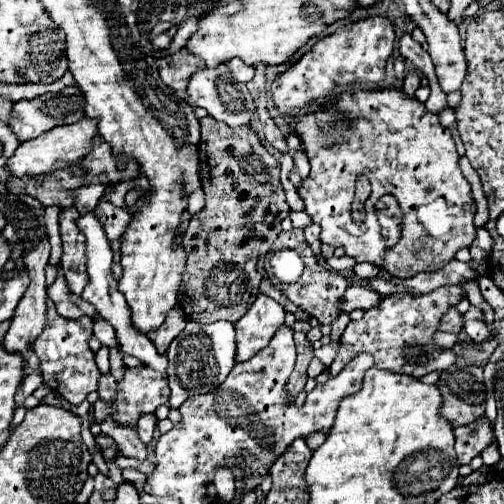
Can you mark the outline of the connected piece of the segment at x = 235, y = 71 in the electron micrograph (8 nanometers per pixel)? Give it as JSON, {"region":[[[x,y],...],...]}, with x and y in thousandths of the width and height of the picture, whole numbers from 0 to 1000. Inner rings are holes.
{"region":[[[462,115],[458,123],[450,123],[458,135],[458,147],[470,163],[494,163],[506,151],[506,131],[494,131],[486,123],[478,123],[474,115]]]}

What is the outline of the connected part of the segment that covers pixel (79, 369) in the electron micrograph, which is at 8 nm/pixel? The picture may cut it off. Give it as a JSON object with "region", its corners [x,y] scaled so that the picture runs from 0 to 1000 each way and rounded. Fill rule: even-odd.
{"region":[[[93,603],[93,643],[85,651],[85,663],[69,679],[69,698],[81,714],[89,762],[141,802],[161,802],[177,778],[192,774],[192,754],[200,738],[188,722],[188,702],[173,687],[181,667],[181,635],[121,635],[121,627],[109,619],[109,607]]]}

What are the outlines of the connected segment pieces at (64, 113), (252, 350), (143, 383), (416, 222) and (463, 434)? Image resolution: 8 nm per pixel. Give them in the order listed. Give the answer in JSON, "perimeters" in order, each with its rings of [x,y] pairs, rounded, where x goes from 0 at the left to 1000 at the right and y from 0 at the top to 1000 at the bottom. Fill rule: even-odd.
{"perimeters":[[[[153,171],[117,183],[117,194],[81,190],[69,198],[42,198],[26,210],[22,254],[42,282],[65,278],[85,262],[121,250],[149,246],[169,230],[169,194]]],[[[514,583],[490,623],[466,639],[470,659],[470,698],[466,718],[490,718],[522,694],[554,647],[565,639],[565,615],[542,591]]],[[[280,726],[280,730],[248,730],[244,750],[232,758],[232,790],[224,798],[204,798],[200,790],[185,802],[188,810],[188,837],[200,841],[208,837],[208,829],[224,829],[224,837],[232,837],[236,845],[272,845],[276,825],[284,821],[304,821],[319,802],[335,798],[335,766],[331,766],[331,750],[323,742],[312,742],[304,730],[296,726]]],[[[776,171],[776,175],[756,175],[756,179],[712,175],[712,179],[700,179],[700,183],[681,183],[681,187],[673,187],[673,194],[665,198],[661,210],[617,214],[613,222],[605,222],[605,226],[581,234],[581,238],[573,242],[573,250],[577,250],[577,258],[597,274],[597,282],[601,282],[601,290],[605,290],[605,306],[613,310],[613,321],[617,321],[613,353],[605,353],[605,357],[597,361],[593,385],[597,385],[597,393],[601,393],[605,409],[609,409],[609,425],[621,433],[625,444],[637,448],[637,480],[641,480],[641,484],[653,484],[653,488],[681,488],[685,500],[688,500],[688,508],[704,512],[708,520],[744,524],[744,528],[752,528],[752,532],[764,532],[772,544],[780,544],[780,548],[788,548],[788,552],[815,552],[815,548],[823,548],[823,544],[831,544],[831,540],[863,540],[863,536],[879,532],[891,516],[903,512],[903,500],[907,500],[911,492],[935,488],[935,480],[942,476],[942,448],[938,448],[942,401],[938,401],[938,393],[935,393],[935,369],[931,369],[931,361],[923,357],[923,349],[915,345],[915,333],[911,333],[911,306],[907,306],[907,298],[903,298],[899,270],[895,270],[895,262],[891,262],[887,254],[875,250],[867,226],[851,222],[827,194],[808,190],[800,179],[792,179],[792,175],[784,175],[784,171]],[[708,349],[728,349],[728,353],[736,353],[736,373],[740,373],[736,389],[732,389],[732,393],[724,397],[724,405],[720,405],[724,421],[728,421],[728,433],[724,433],[720,444],[704,444],[704,440],[696,437],[696,417],[700,417],[696,405],[700,405],[700,393],[704,393],[704,353],[708,353]],[[764,385],[784,389],[788,401],[792,401],[792,409],[796,409],[796,417],[804,417],[804,425],[800,425],[796,472],[792,472],[792,480],[788,480],[776,496],[764,492],[764,472],[760,472],[760,464],[756,464],[756,448],[752,448],[752,440],[744,437],[744,421],[740,421],[740,417],[744,417],[744,401],[748,401],[756,389],[764,389]]],[[[958,825],[931,845],[903,849],[903,897],[907,917],[931,921],[942,905],[950,905],[978,877],[978,849],[970,833]]]]}

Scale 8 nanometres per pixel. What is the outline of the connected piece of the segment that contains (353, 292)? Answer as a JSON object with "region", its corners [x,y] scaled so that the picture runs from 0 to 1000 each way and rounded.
{"region":[[[696,563],[696,567],[685,575],[681,591],[677,591],[673,619],[700,619],[700,615],[708,615],[708,611],[732,615],[732,611],[748,607],[748,599],[752,599],[752,583],[744,583],[744,579],[732,575],[732,571]]]}

